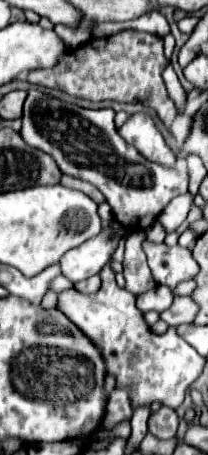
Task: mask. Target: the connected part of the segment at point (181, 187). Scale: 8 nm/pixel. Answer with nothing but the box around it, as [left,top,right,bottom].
[20,92,188,230]

